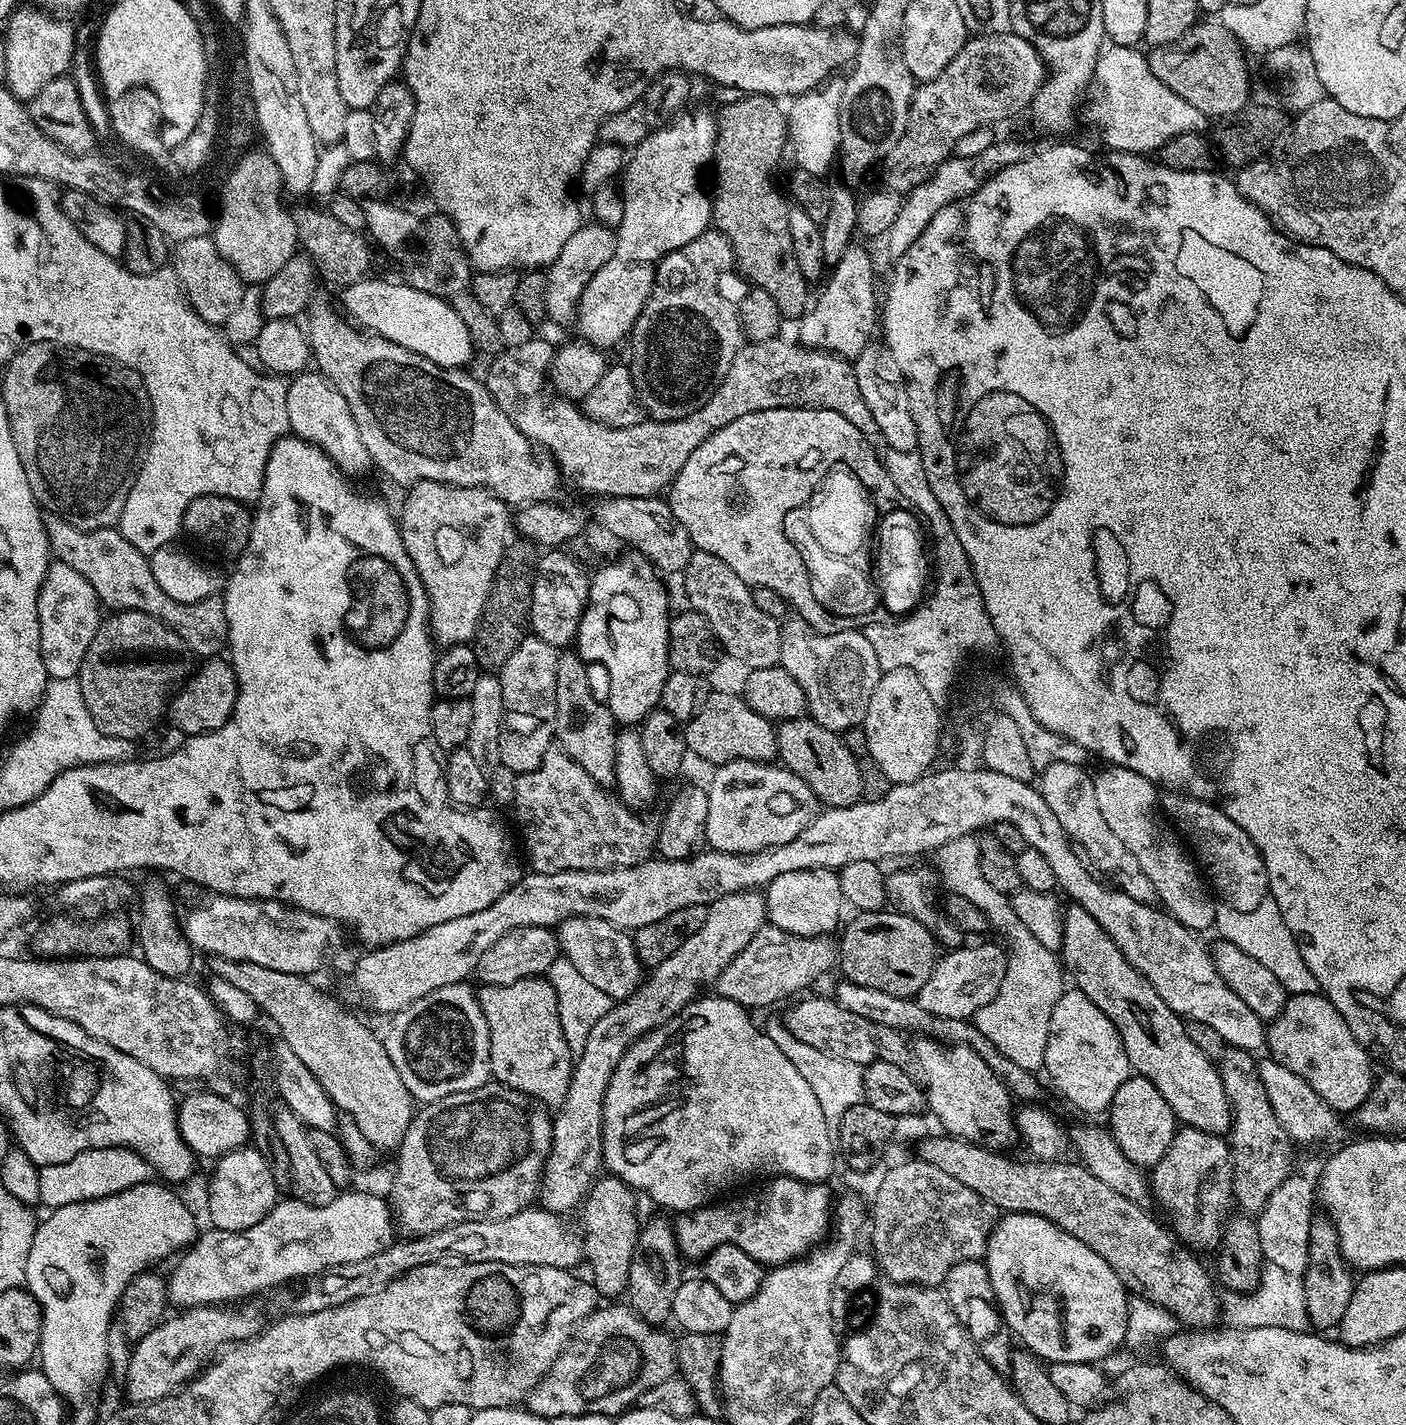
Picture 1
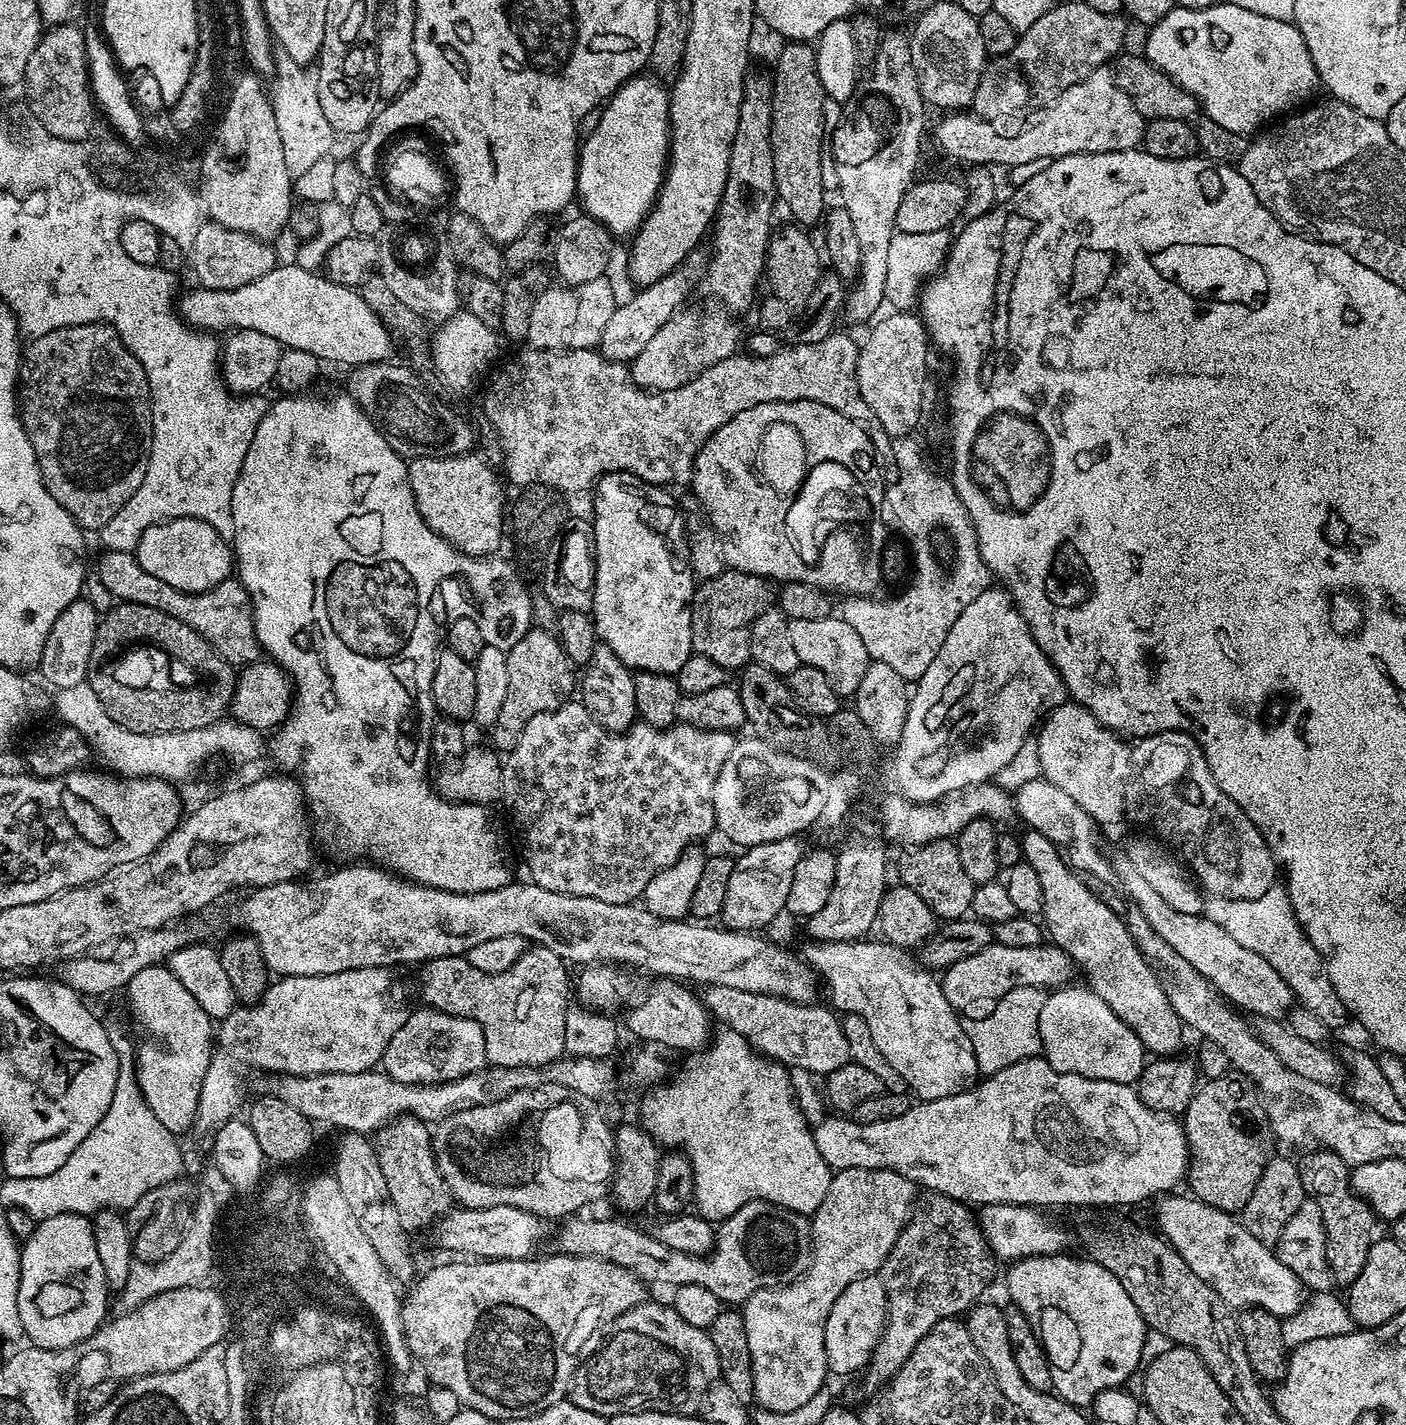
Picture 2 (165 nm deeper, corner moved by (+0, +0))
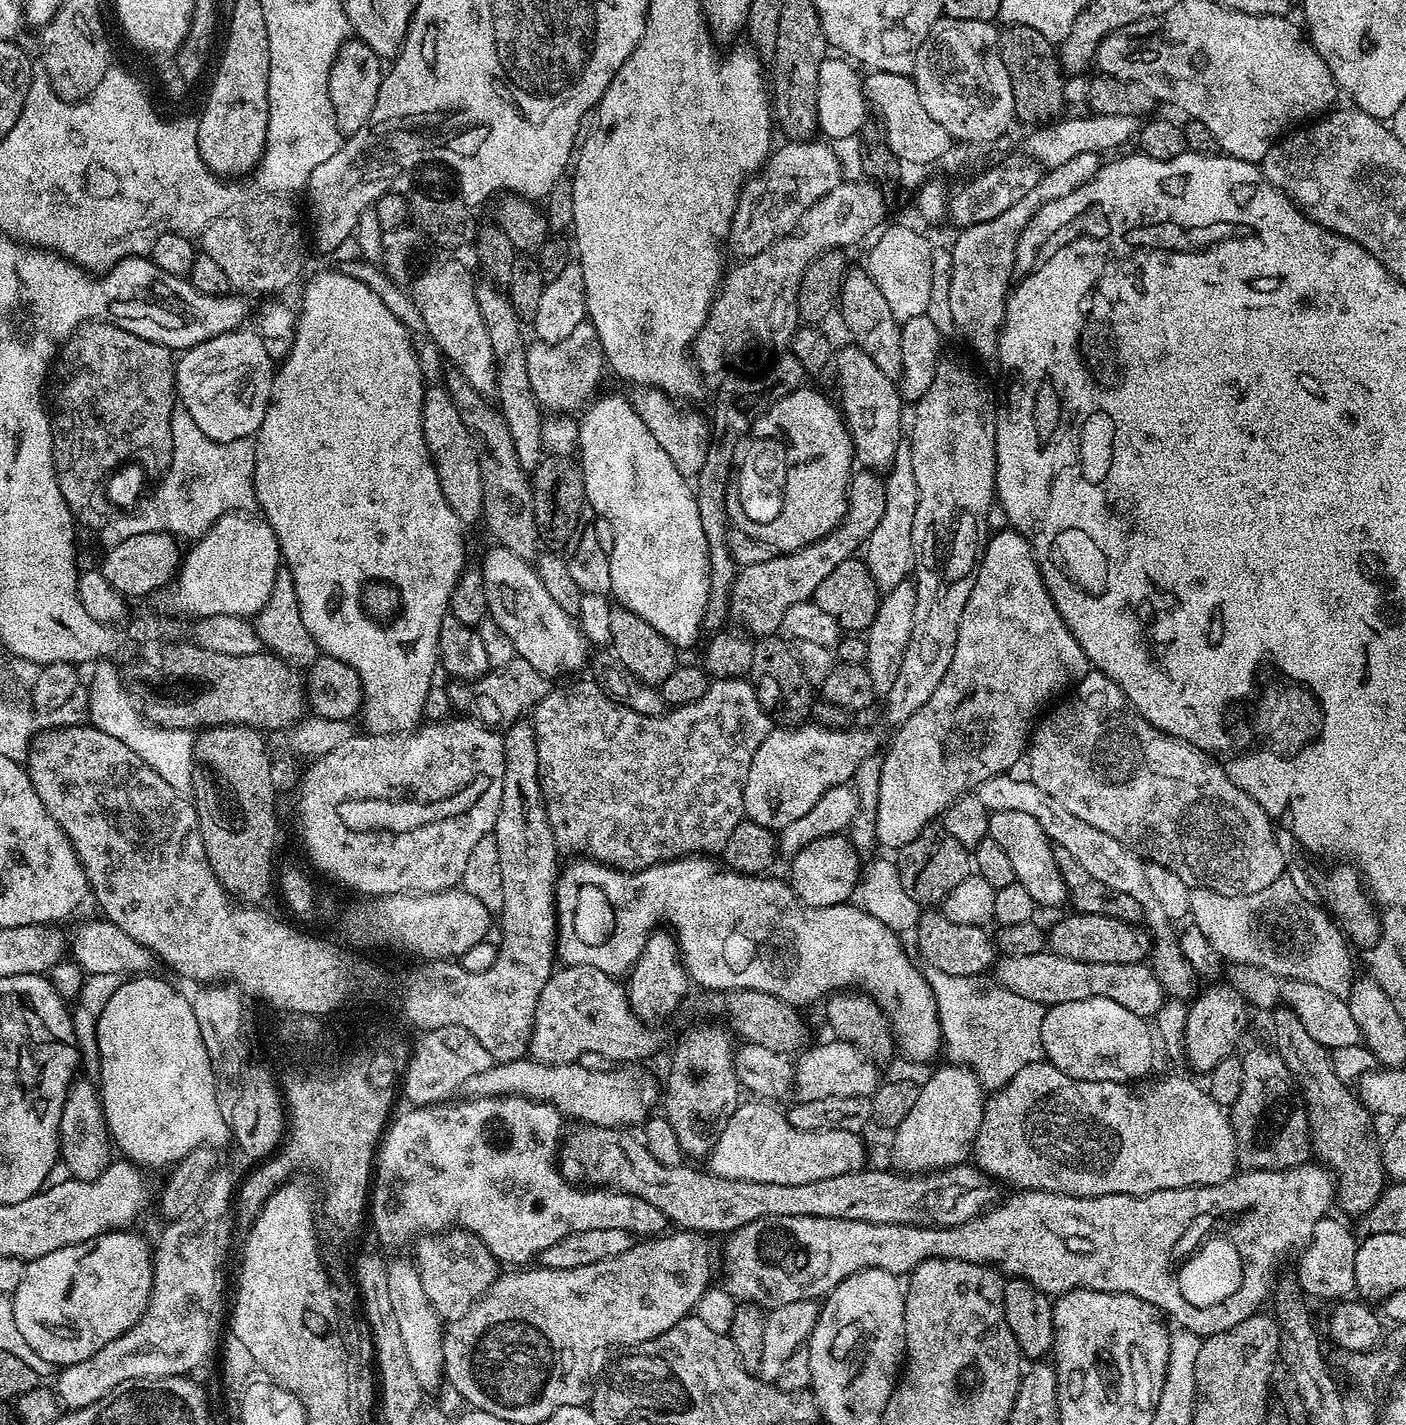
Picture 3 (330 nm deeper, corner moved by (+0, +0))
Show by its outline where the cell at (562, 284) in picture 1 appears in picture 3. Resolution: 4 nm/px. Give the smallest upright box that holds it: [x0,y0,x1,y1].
[526,322,606,414]

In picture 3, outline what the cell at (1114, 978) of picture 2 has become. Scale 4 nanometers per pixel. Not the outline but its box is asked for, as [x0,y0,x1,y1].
[988,810,1069,909]

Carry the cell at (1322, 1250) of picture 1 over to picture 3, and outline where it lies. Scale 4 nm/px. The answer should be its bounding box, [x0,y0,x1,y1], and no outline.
[1271,1006,1386,1218]

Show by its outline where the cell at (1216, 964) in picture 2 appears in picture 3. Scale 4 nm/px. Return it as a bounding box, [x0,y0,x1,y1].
[1231,963,1361,1050]

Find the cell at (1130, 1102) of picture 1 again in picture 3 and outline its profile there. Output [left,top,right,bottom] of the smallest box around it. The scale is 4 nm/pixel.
[1182,982,1250,1074]

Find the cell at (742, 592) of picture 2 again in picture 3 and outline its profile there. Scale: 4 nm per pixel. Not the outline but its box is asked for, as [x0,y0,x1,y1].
[726,470,886,638]

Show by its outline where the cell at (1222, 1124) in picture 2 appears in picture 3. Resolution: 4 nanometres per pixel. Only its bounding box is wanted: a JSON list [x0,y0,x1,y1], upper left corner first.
[1230,1047,1313,1172]

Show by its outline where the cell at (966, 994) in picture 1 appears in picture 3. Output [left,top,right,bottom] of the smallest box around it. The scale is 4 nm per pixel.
[994,951,1166,1018]

